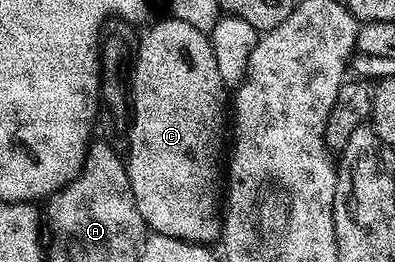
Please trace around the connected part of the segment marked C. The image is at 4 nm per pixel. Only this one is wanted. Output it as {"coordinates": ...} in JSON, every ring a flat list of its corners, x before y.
{"coordinates":[[175,18,160,20,140,40,136,48,136,65,132,68,132,80,130,76,130,125,132,129,128,132,128,156,126,152,126,163,128,165,128,177,134,194,134,202,138,206,138,214,142,214,145,225,155,235,169,236,185,240,191,244,211,245,211,240,219,241,222,236,222,193,226,188,226,168,220,165,220,151,225,151,226,124,224,128,224,103,229,103,230,96,226,91,226,85,222,82,222,74,218,74,218,62,214,62,214,50,211,39,205,33,194,30,190,22,182,22]]}

